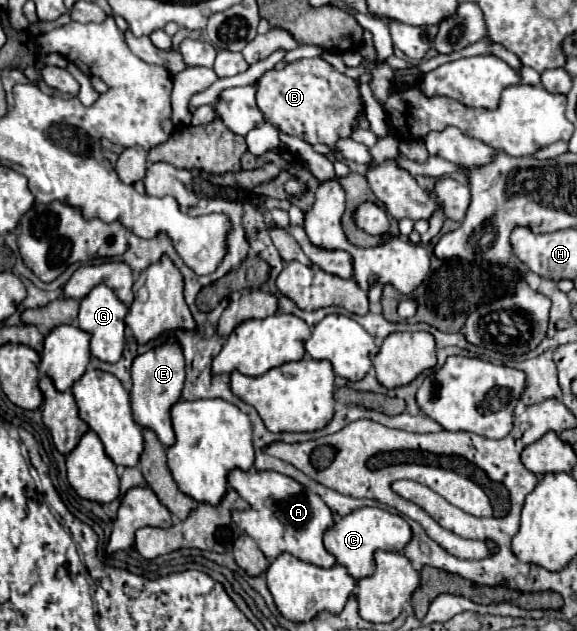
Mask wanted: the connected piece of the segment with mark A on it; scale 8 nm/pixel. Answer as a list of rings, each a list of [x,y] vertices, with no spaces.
[[[232,469],[228,473],[228,483],[250,505],[250,509],[232,511],[232,521],[258,543],[270,563],[284,551],[326,569],[336,563],[322,543],[322,537],[326,529],[334,525],[334,519],[328,505],[316,493],[304,489],[298,481],[278,471]]]

